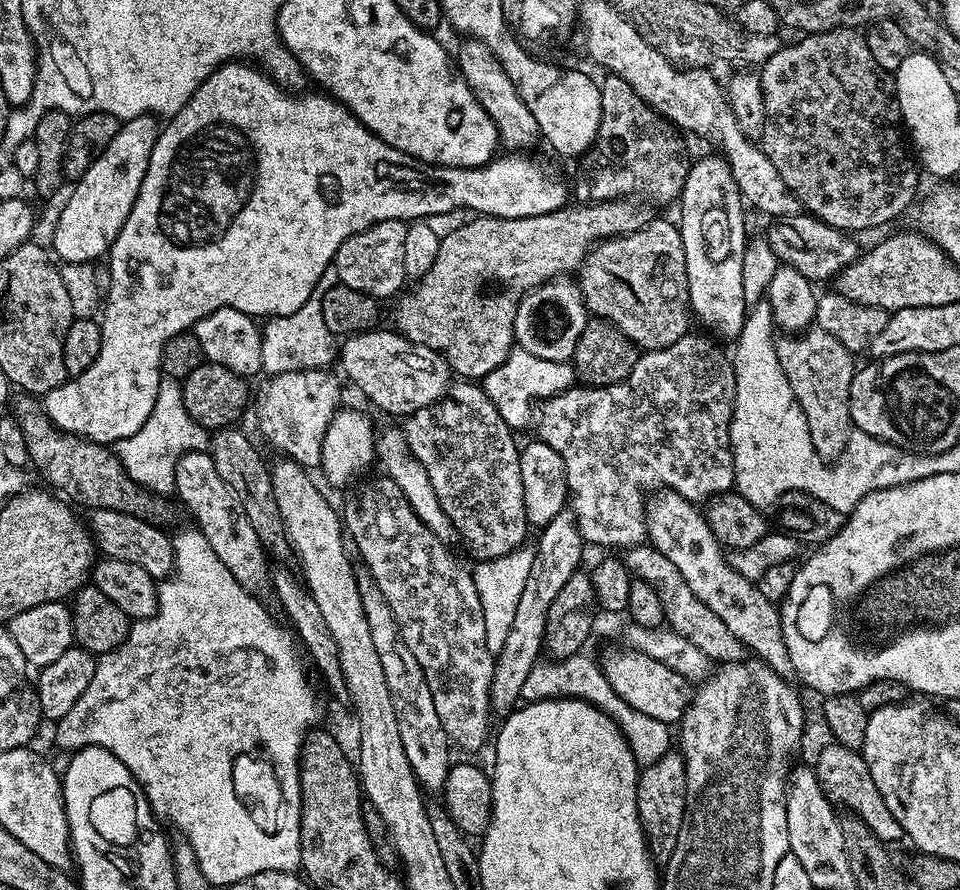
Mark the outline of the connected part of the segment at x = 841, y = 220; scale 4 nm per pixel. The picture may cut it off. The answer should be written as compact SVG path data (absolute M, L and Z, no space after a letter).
M830 28L827 32L813 32L799 37L797 44L788 43L774 53L759 69L758 75L764 105L766 106L766 122L764 123L764 138L762 147L768 153L768 157L774 162L778 174L786 182L786 186L796 195L800 207L809 216L815 216L817 220L834 226L840 232L857 234L867 228L880 228L883 224L891 222L895 216L900 216L917 199L916 187L920 184L921 169L906 143L906 132L902 127L900 107L896 101L896 93L889 77L880 71L880 67L874 60L874 54L870 54L870 46L866 46L863 35L854 28Z

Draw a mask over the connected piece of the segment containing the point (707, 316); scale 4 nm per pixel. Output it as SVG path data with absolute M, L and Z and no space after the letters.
M715 155L704 156L689 167L684 189L678 197L678 227L682 234L682 250L686 250L686 282L691 315L695 319L697 316L709 328L709 333L717 332L712 334L725 336L728 342L732 342L739 336L746 315L742 288L746 205L727 160L723 155Z

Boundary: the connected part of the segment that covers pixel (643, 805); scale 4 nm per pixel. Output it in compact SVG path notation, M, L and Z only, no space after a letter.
M679 751L662 754L658 762L643 767L636 777L636 805L648 852L657 865L663 866L678 846L678 830L682 830L686 810L686 762Z

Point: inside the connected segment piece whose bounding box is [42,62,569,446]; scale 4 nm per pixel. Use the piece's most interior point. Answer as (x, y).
(249, 191)

